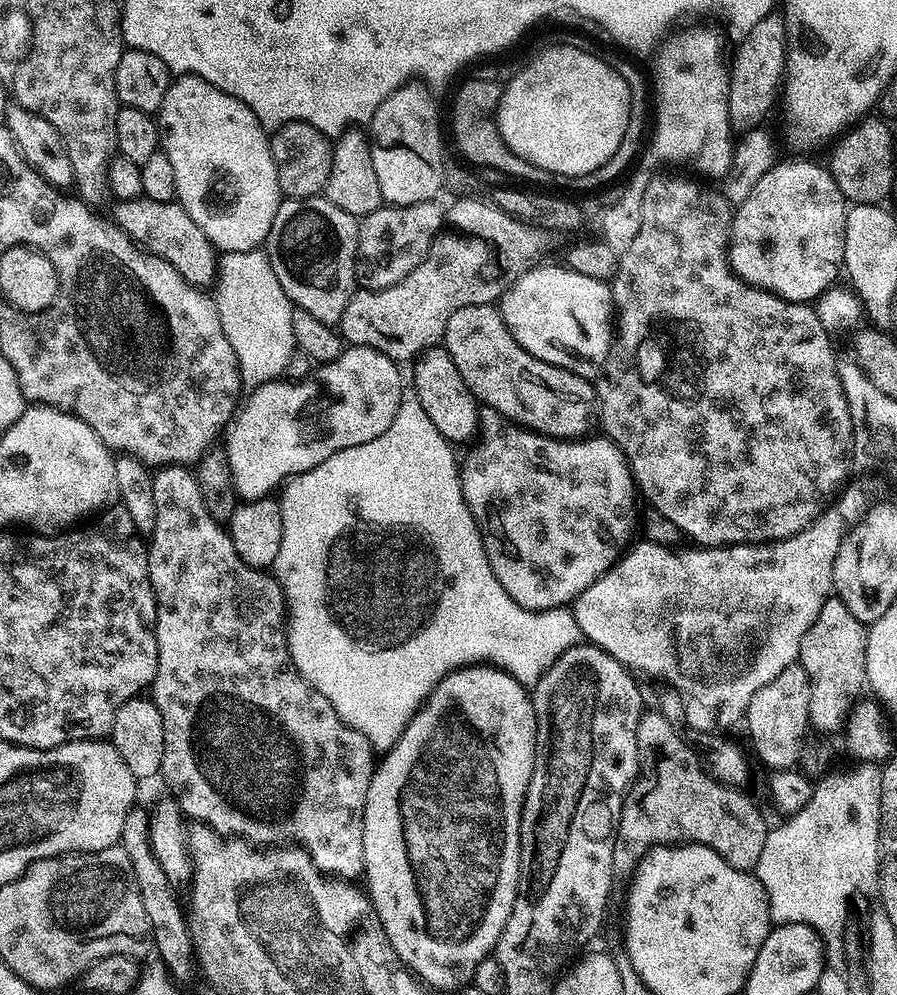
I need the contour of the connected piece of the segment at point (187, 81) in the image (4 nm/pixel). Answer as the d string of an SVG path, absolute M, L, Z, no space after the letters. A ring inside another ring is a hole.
M180 74L169 83L158 113L162 150L174 166L176 200L198 222L202 234L221 253L254 252L267 241L274 214L282 199L278 170L269 133L258 122L254 110L238 98L218 90L200 76Z

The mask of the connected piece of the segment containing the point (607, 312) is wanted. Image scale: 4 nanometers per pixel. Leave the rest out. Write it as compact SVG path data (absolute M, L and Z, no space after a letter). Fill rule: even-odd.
M545 263L543 266L537 266L532 268L526 274L522 274L506 291L504 291L504 295L501 296L498 301L498 307L502 314L502 318L506 322L510 334L514 334L514 338L526 349L526 351L530 354L534 354L534 358L538 358L542 362L550 362L554 366L565 368L579 376L586 376L589 378L599 377L604 363L606 362L606 358L608 357L608 351L612 345L612 338L614 335L614 305L612 302L612 289L605 283L605 281L588 278L585 274L576 273L572 268L567 266L555 268L554 265L547 264L548 263Z

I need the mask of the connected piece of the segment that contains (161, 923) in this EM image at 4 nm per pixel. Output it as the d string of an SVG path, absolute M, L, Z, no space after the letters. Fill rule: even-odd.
M133 806L126 814L125 821L122 822L119 847L126 850L132 863L132 873L138 882L138 894L142 894L142 906L150 918L155 955L171 970L193 967L192 935L188 930L185 911L183 914L180 910L182 900L176 897L176 892L172 889L175 888L174 882L166 874L166 870L162 870L152 849L150 830L148 829L149 809L140 807Z

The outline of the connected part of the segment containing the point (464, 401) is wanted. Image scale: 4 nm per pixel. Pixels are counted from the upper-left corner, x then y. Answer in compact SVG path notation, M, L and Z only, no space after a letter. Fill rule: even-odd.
M437 346L435 348L427 348L422 353L422 355L411 365L412 368L412 380L410 376L410 384L412 387L412 384L414 387L414 394L418 398L418 402L422 402L422 408L426 410L426 415L430 417L430 422L434 422L434 426L438 426L438 434L442 434L445 436L447 440L449 440L453 445L459 446L460 443L463 442L463 440L471 441L473 437L477 435L478 432L478 425L480 422L480 408L478 407L478 401L476 396L468 389L466 386L466 382L462 382L462 374L458 374L458 366L454 366L454 358L450 358L450 354L447 350L444 349L442 346Z

